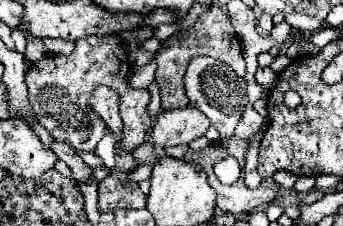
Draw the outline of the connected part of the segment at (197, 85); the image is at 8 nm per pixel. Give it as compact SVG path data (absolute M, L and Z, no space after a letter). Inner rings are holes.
M197 56L197 58L191 58L183 82L185 82L185 94L189 98L189 104L201 110L211 120L211 126L217 128L221 138L231 138L247 104L245 78L233 74L229 66L225 66L223 62L217 62L215 58Z

